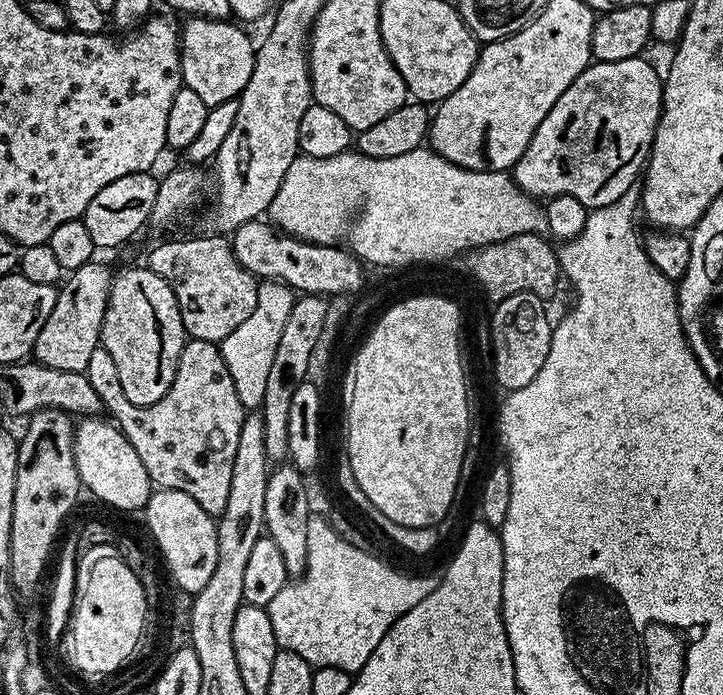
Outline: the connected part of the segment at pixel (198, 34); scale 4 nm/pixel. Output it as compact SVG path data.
M193 16L183 22L184 28L182 24L179 29L183 87L194 90L194 94L210 106L237 99L254 70L254 40L252 44L251 38L236 22L207 20L205 16Z

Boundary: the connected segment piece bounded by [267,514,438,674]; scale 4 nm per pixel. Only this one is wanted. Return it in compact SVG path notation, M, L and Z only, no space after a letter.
M309 515L306 526L306 566L303 576L293 579L284 585L268 604L270 626L274 626L274 638L277 649L299 654L313 669L322 666L334 666L350 673L358 673L362 666L374 654L374 646L382 642L382 638L406 614L406 610L414 610L426 594L430 594L437 586L438 580L432 576L407 576L388 564L383 564L372 552L358 550L358 546L350 546L328 525L323 515Z

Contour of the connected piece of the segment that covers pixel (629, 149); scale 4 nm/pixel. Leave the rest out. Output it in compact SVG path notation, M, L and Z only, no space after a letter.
M635 56L634 58L622 58L622 62L593 62L588 65L588 69L582 74L578 74L578 78L574 78L574 82L566 90L566 94L562 94L562 98L558 98L558 102L554 102L550 114L546 114L546 118L542 118L542 126L538 126L534 138L530 138L530 146L526 146L522 158L516 163L514 179L521 190L533 198L541 198L540 196L544 196L543 198L554 196L578 198L578 202L582 202L591 210L602 206L610 206L610 202L618 202L618 198L622 198L622 194L626 194L626 190L630 190L630 186L637 183L638 177L645 171L648 156L652 152L656 127L664 107L664 85L661 73L656 73L655 66L644 59Z

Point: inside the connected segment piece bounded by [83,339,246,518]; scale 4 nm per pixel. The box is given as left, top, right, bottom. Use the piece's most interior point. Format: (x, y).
(187, 440)

